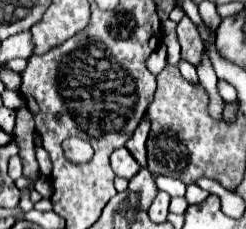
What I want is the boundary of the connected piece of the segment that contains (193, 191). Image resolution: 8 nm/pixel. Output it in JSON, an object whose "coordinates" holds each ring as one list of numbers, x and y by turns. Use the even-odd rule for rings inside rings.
{"coordinates":[[196,184,187,186,186,200,188,200,188,204,200,204,206,196,208,196,208,192,206,192,206,190,202,190]]}

